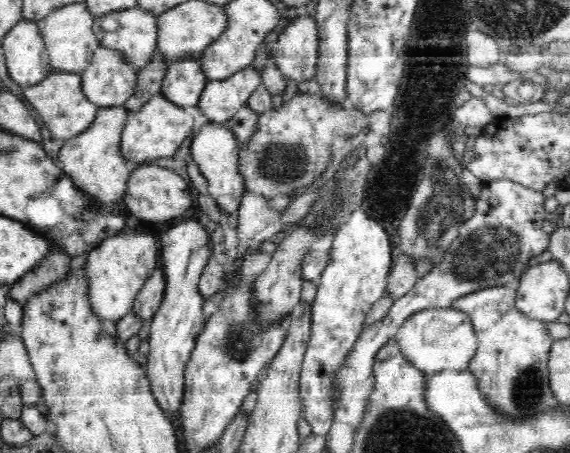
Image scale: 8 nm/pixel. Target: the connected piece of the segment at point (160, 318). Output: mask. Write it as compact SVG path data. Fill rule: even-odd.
M192 214L178 224L170 227L160 236L160 262L163 262L164 269L167 273L167 289L160 305L156 311L152 322L150 322L149 333L149 357L147 362L147 377L151 384L151 391L157 404L166 414L178 414L178 408L182 408L184 396L184 371L185 366L192 354L195 346L196 337L200 334L201 327L204 326L204 306L205 297L200 295L199 281L202 277L202 270L208 264L208 256L213 256L210 235Z

